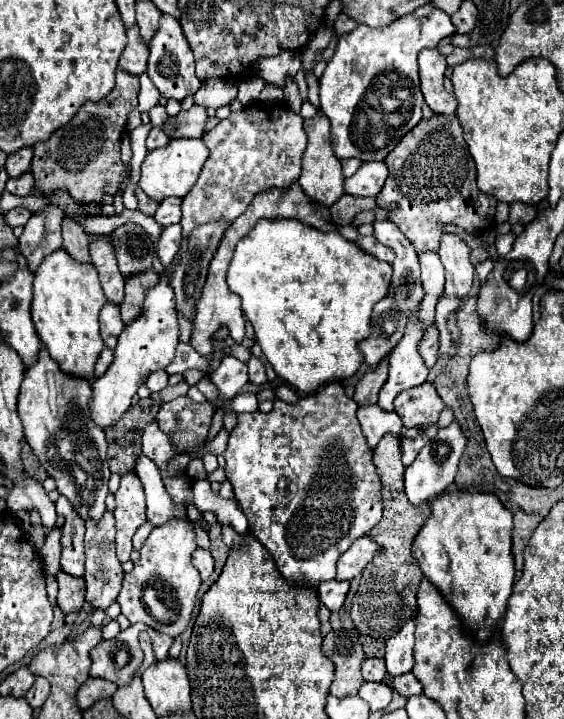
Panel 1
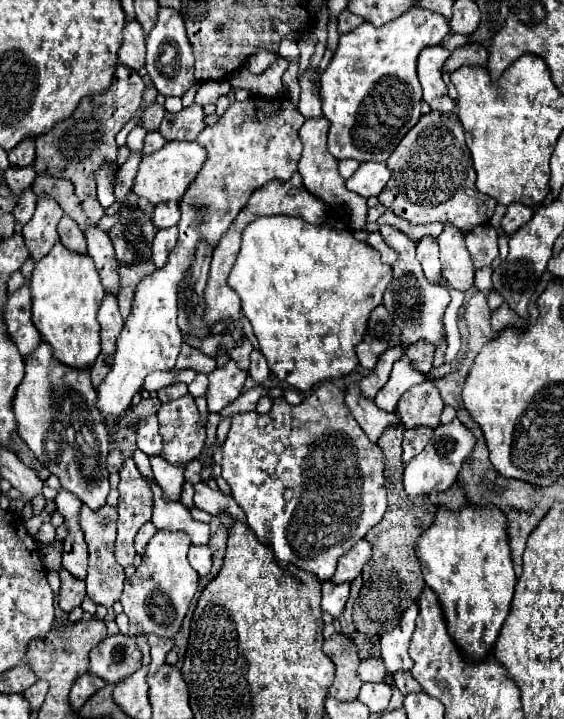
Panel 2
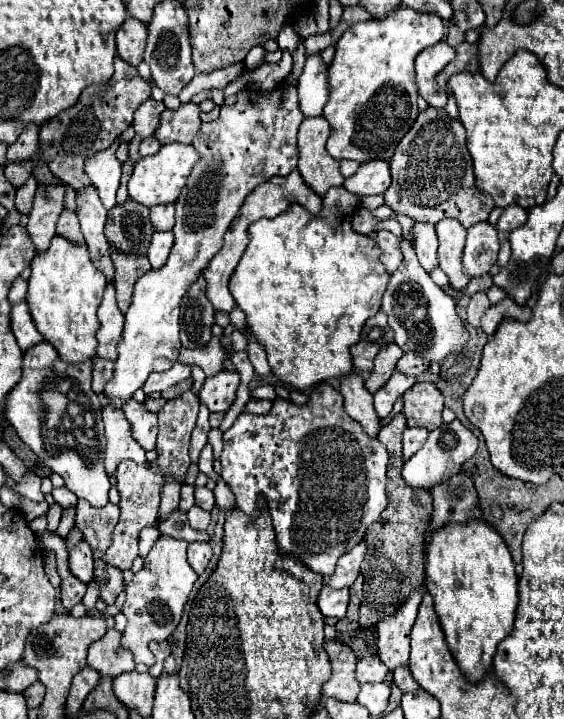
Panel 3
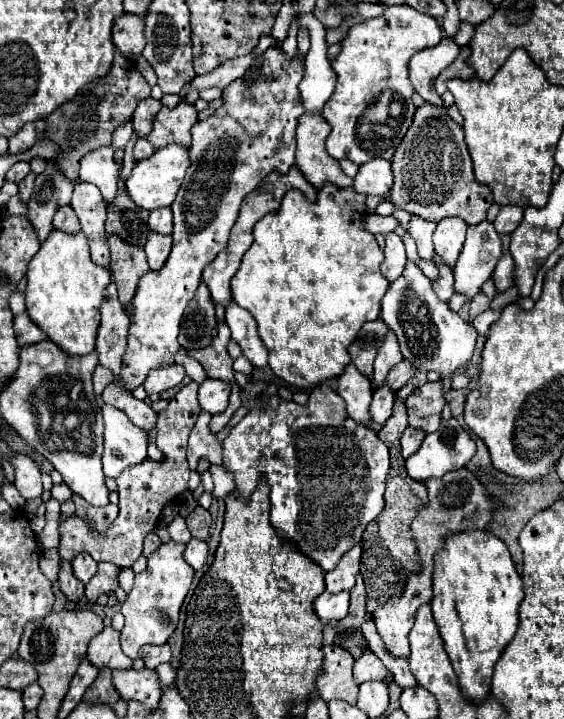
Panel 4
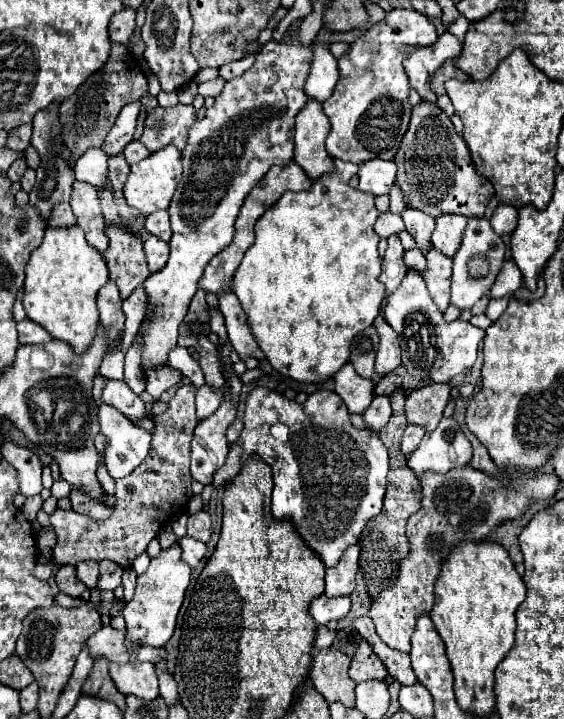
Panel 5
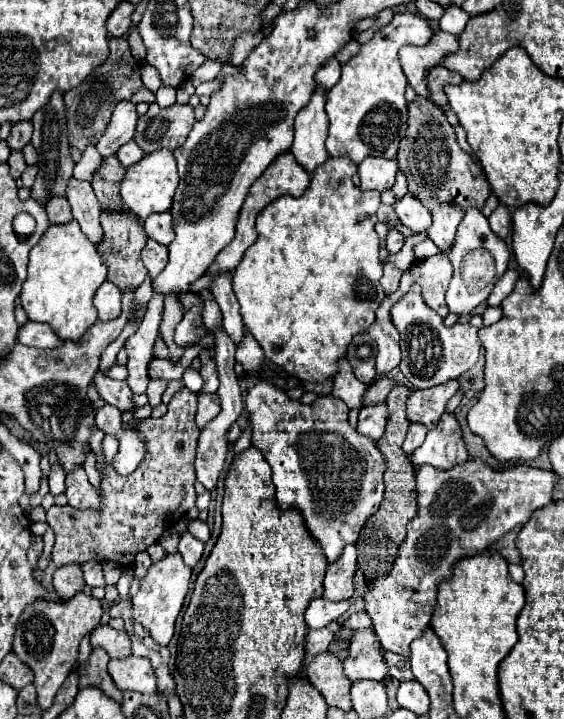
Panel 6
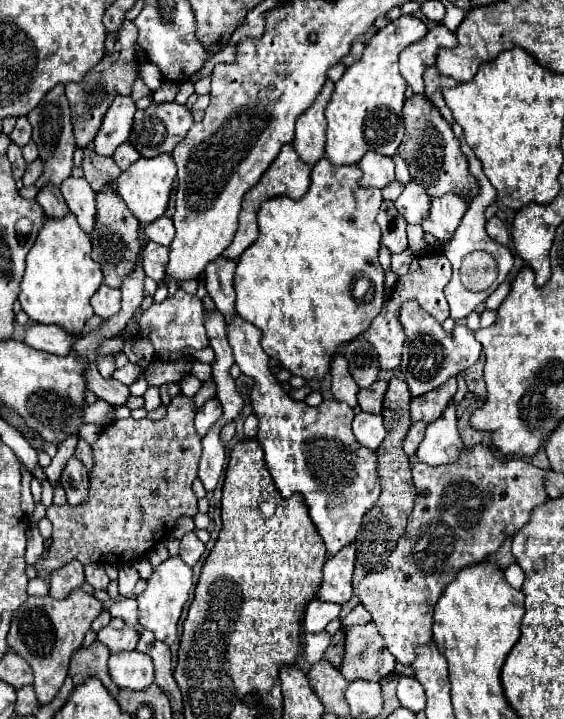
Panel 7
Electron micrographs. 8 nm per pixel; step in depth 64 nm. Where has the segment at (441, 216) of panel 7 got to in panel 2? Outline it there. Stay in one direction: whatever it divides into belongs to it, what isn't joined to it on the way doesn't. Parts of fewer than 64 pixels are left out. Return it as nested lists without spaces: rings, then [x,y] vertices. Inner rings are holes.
[[[446,222],[442,234],[438,236],[442,274],[452,288],[466,292],[474,282],[474,268],[468,260],[468,250],[464,246],[464,232],[454,224]]]

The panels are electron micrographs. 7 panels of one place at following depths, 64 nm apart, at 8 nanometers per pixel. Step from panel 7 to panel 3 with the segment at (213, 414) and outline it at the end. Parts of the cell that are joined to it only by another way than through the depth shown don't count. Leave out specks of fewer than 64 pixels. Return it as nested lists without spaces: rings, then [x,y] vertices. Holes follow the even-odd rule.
[[[226,370],[216,376],[210,376],[202,384],[200,402],[206,404],[210,412],[226,412],[236,398],[238,384],[240,384],[240,376],[236,372]]]

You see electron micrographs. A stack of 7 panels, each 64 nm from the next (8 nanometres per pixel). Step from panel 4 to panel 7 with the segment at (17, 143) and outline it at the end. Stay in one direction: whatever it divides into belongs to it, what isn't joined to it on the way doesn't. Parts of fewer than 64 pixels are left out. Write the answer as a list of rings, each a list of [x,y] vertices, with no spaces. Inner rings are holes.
[[[20,116],[12,134],[10,134],[10,140],[16,142],[18,146],[24,146],[30,142],[30,136],[32,136],[32,128],[30,128],[30,122],[26,116]]]

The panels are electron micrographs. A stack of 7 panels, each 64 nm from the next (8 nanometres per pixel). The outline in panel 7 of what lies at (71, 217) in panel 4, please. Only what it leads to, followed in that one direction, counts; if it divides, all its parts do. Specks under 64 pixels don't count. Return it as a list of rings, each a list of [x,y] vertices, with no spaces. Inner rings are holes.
[[[44,184],[38,190],[36,202],[42,206],[46,216],[52,216],[52,218],[60,218],[60,216],[64,216],[68,212],[64,196],[62,196],[62,192],[54,184]]]

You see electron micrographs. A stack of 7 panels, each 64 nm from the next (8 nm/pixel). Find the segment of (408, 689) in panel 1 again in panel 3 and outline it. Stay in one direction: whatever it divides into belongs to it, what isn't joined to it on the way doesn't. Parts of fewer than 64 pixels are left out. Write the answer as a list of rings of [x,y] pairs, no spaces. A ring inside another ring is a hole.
[[[398,666],[398,668],[394,670],[394,684],[396,684],[402,692],[408,692],[408,690],[416,690],[416,688],[418,688],[418,684],[416,684],[416,680],[412,678],[408,666]]]

